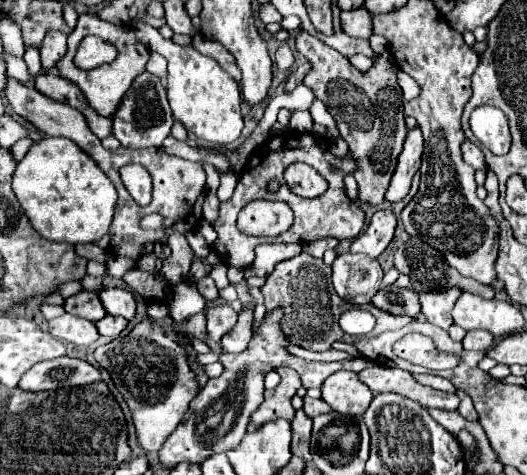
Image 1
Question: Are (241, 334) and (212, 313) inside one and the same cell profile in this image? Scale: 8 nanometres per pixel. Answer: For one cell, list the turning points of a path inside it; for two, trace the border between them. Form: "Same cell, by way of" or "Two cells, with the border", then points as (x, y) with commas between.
Two cells, with the border (220, 341), (226, 333), (229, 333), (236, 326), (238, 315)

